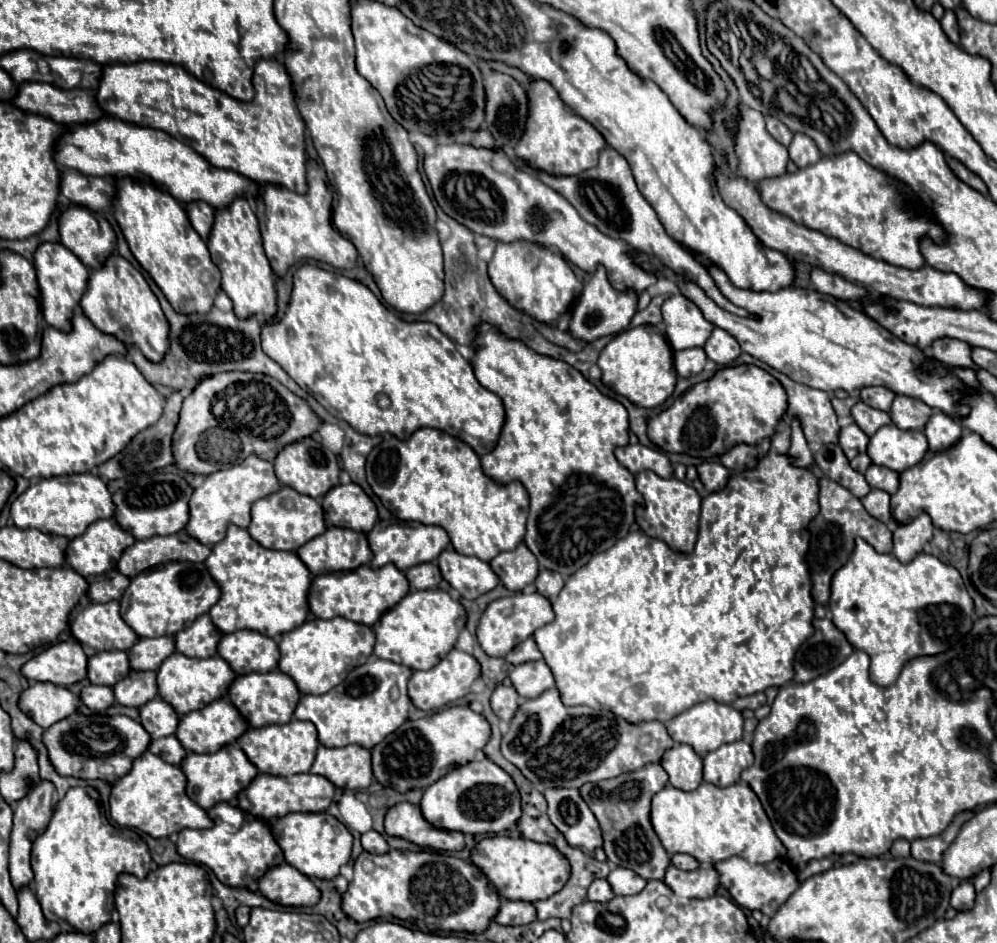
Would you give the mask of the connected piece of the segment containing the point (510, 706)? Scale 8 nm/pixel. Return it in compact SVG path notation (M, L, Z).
M497 685L493 695L491 695L491 709L493 713L503 719L503 721L511 721L511 717L515 715L515 709L519 707L519 695L515 693L513 687L505 687L505 685Z

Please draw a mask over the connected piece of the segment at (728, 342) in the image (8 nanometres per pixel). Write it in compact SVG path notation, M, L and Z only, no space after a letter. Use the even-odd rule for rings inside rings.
M719 327L713 329L713 333L711 333L711 337L707 339L707 343L705 343L703 349L705 349L707 357L709 357L711 361L715 361L717 365L721 365L721 367L733 363L733 361L741 355L741 347L739 347L739 343L735 341L735 337L729 335L727 331L719 329Z

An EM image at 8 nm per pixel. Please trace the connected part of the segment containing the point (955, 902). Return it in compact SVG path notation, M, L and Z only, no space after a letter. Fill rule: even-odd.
M971 881L959 883L951 893L951 907L957 911L967 911L975 903L975 887Z

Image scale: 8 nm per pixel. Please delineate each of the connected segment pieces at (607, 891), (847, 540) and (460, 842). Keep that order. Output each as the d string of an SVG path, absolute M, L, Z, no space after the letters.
M595 879L589 889L587 889L587 899L589 901L597 901L597 903L607 903L611 901L611 897L615 897L611 893L611 885L607 885L605 879Z
M819 477L819 513L815 519L805 529L809 533L809 551L807 551L807 565L811 573L811 597L815 603L827 607L829 603L829 589L831 589L831 579L839 567L843 567L855 549L855 539L867 539L869 545L875 547L879 553L891 553L893 551L893 533L891 529L871 517L861 501L851 495L845 487L839 483L831 481L829 477Z
M397 803L385 815L385 831L391 837L407 839L419 847L431 847L441 851L461 851L465 847L465 839L461 833L435 829L421 815L417 805Z

